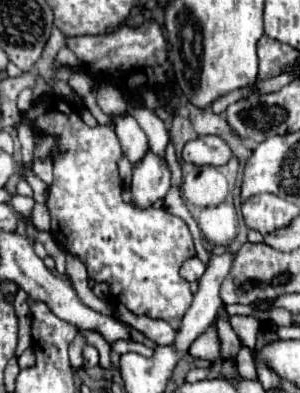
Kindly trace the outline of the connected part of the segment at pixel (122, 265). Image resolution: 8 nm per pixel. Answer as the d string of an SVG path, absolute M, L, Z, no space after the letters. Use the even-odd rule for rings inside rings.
M47 98L37 108L25 112L21 120L57 138L51 150L55 180L47 194L51 234L65 252L77 256L87 266L95 282L107 282L111 296L123 302L135 316L165 320L173 330L179 330L193 302L189 282L179 276L179 264L195 256L191 232L181 218L169 214L165 208L139 208L123 202L117 170L121 148L115 132L109 126L89 128L69 108L67 100ZM53 110L67 110L67 116Z

